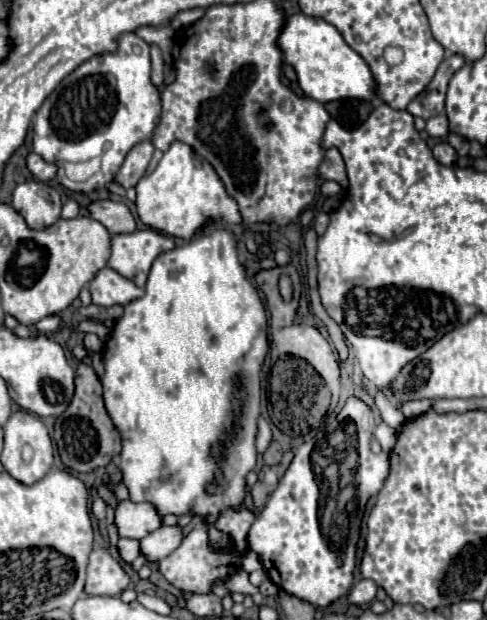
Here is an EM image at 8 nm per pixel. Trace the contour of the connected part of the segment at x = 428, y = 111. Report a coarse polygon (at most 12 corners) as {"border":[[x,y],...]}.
{"border":[[453,54],[441,62],[427,88],[407,106],[419,118],[443,114],[451,76],[465,64]]}

